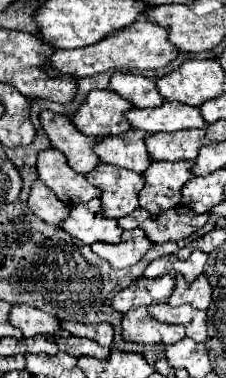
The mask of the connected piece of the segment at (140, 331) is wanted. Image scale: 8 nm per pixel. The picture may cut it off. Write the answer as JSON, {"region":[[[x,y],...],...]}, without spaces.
{"region":[[[135,307],[123,317],[123,339],[143,343],[175,343],[186,336],[183,325],[161,323],[147,313],[147,307]]]}

